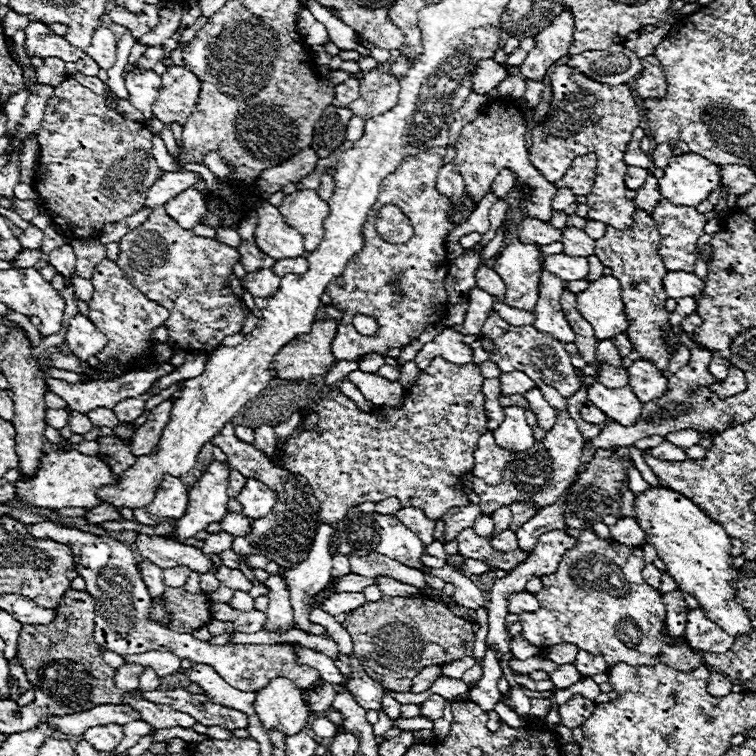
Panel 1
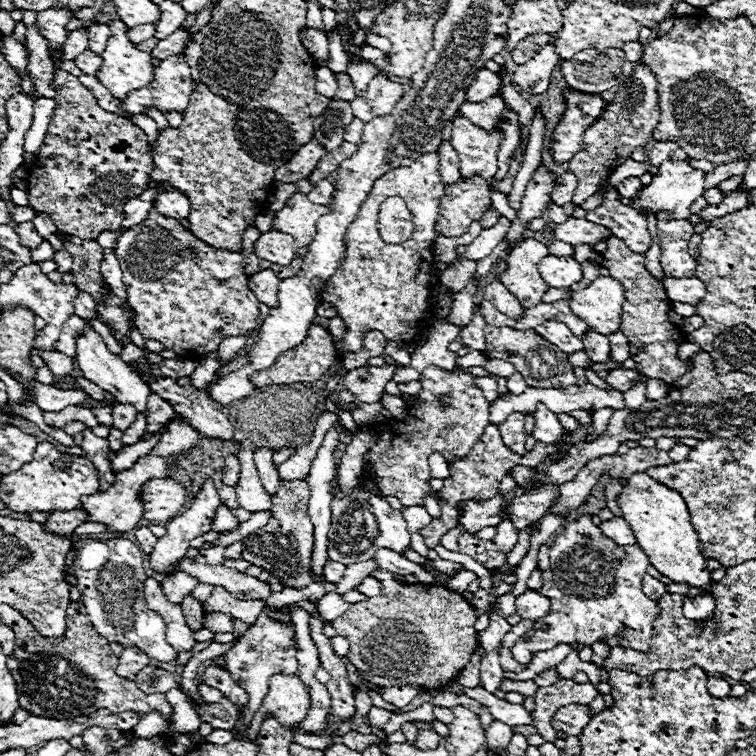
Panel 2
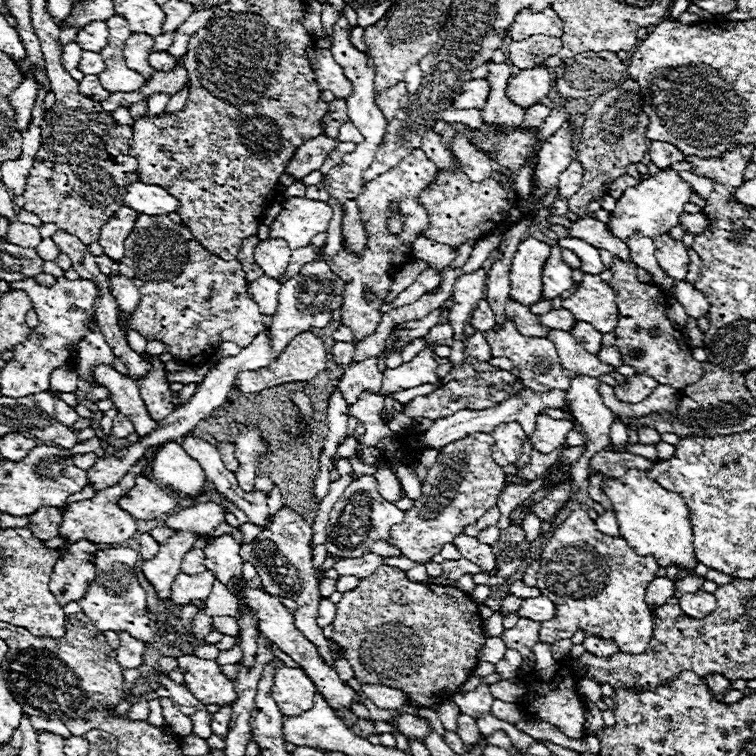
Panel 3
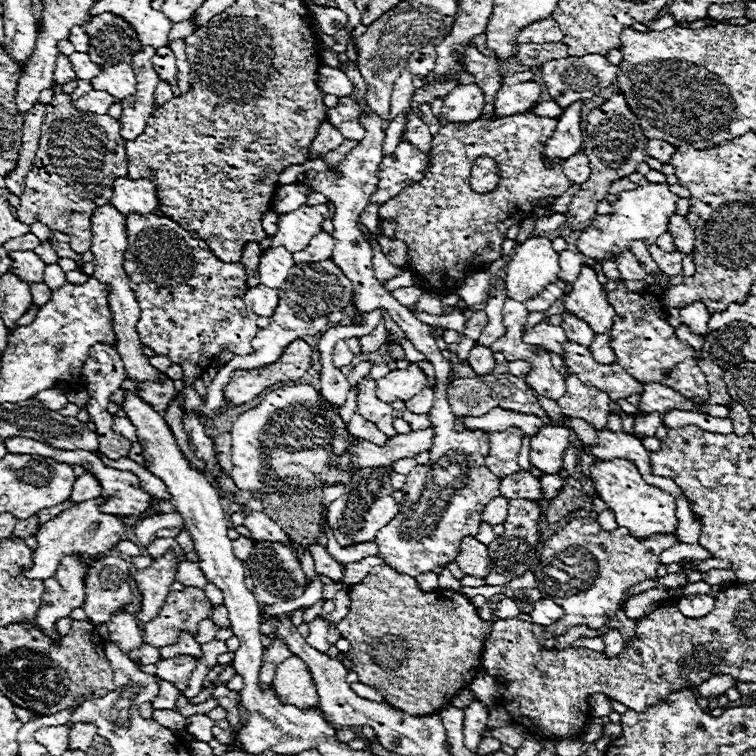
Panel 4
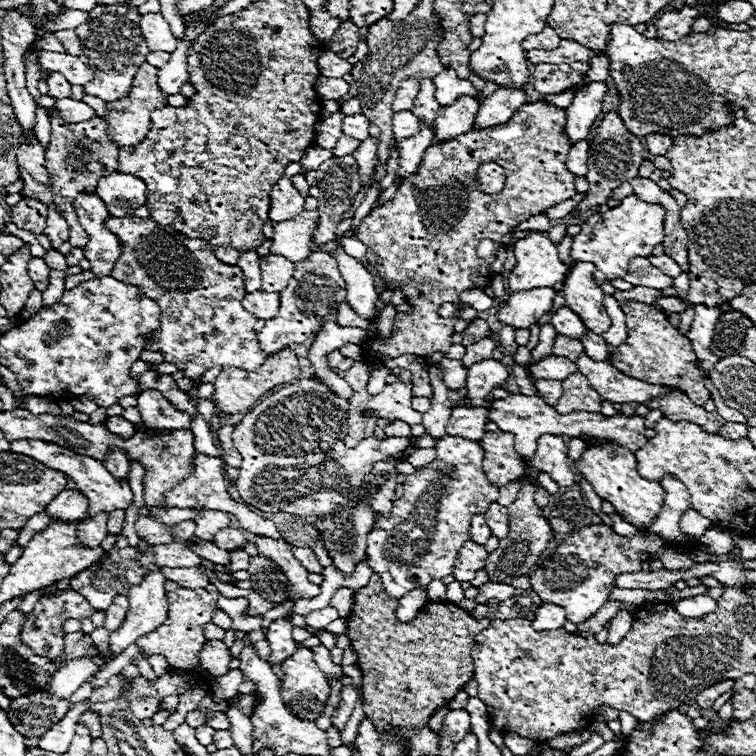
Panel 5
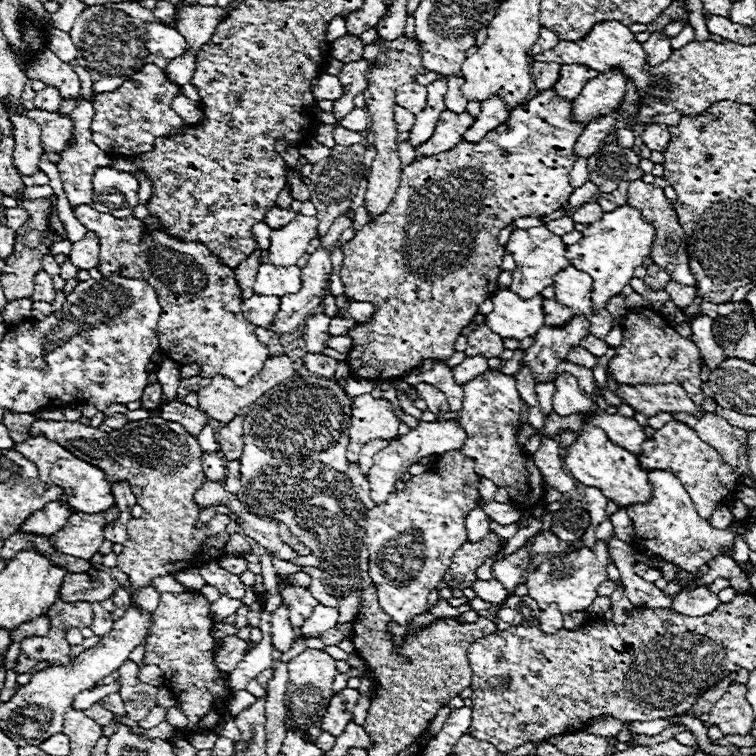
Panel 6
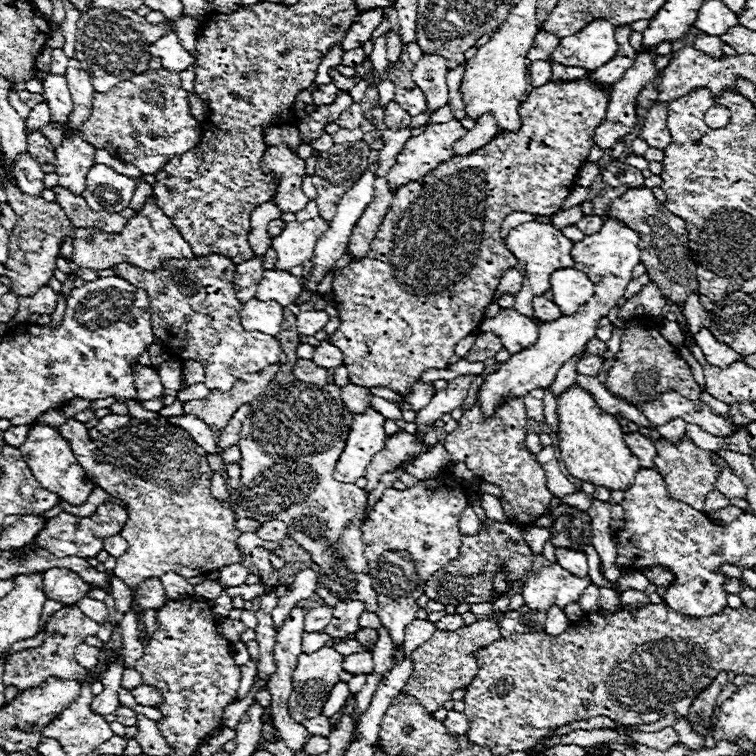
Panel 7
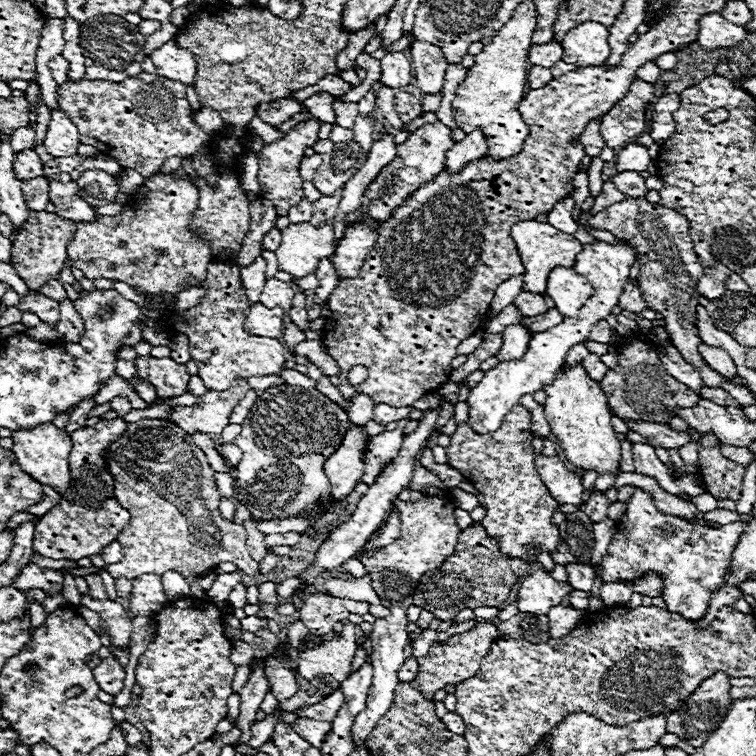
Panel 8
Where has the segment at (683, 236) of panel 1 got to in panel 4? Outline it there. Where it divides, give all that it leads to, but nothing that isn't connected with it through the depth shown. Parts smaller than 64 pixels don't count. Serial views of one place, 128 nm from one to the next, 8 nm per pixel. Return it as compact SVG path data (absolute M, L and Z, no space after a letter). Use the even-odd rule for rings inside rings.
M654 244L650 246L650 254L668 276L682 276L682 254L678 250L664 252Z

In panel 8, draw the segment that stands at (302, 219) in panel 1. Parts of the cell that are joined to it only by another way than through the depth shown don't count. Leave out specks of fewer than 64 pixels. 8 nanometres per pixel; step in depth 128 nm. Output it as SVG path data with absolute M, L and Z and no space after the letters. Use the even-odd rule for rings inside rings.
M342 188L330 198L322 196L320 200L314 202L314 214L308 224L290 224L288 228L282 230L282 242L276 250L280 270L284 270L296 278L302 278L306 274L312 274L322 258L334 254L334 216L338 210L340 196L342 196Z

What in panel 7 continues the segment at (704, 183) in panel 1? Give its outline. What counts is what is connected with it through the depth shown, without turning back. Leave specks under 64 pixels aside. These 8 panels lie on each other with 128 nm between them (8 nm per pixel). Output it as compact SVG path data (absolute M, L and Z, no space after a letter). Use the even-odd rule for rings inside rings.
M606 220L600 228L600 232L586 236L582 242L574 244L574 268L582 270L592 282L594 282L594 296L590 298L590 302L586 302L586 306L582 306L582 310L578 310L578 314L570 316L570 318L558 318L556 322L544 322L538 328L538 340L536 344L532 344L530 348L512 354L502 368L498 368L496 372L492 372L486 382L480 386L480 404L482 404L482 414L490 416L494 412L496 406L500 406L500 402L512 394L512 396L524 396L532 390L538 388L548 388L560 366L574 358L576 354L580 354L586 344L594 338L596 334L596 324L602 316L608 314L610 308L614 308L618 304L618 300L624 296L624 290L628 286L628 282L632 280L632 270L640 264L640 234L626 228L624 222L618 220Z

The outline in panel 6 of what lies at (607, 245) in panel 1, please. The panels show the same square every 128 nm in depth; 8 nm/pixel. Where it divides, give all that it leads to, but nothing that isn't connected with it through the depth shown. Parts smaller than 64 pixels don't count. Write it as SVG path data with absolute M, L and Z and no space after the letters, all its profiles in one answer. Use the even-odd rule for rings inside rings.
M630 308L624 316L624 340L616 356L610 360L610 374L618 384L680 384L692 402L702 404L702 380L700 380L700 352L690 338L680 336L670 324L654 310Z

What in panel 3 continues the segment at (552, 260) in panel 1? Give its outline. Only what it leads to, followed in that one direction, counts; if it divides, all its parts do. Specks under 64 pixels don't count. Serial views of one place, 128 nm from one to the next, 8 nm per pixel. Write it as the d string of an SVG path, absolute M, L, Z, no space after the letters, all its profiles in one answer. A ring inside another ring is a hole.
M554 244L550 252L552 252L552 254L550 254L550 258L548 258L546 266L544 266L544 272L542 272L542 278L544 278L542 296L544 296L544 298L562 296L562 292L566 292L566 290L570 290L570 288L574 286L572 268L562 262L560 246Z

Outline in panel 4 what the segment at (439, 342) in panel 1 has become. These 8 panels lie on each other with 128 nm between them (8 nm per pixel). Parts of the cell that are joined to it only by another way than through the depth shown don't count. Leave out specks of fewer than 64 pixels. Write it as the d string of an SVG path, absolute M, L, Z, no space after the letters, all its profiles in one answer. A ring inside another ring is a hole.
M410 364L406 370L392 370L386 378L376 382L376 396L382 402L408 400L426 388L426 374L418 364Z

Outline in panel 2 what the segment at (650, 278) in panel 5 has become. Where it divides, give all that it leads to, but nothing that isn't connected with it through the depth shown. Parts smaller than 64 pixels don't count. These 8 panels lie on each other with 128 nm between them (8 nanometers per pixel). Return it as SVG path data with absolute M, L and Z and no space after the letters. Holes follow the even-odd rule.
M570 216L564 224L556 224L550 232L552 240L562 240L568 244L594 244L596 240L608 240L608 236L612 236L612 232L604 226L574 216Z

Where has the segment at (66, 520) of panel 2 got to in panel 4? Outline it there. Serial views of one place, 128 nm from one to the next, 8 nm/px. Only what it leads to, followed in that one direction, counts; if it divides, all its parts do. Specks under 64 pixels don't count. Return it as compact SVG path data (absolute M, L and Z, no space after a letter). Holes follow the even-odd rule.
M34 516L34 518L28 518L26 522L18 522L12 536L28 538L28 536L36 536L38 530L40 530L40 522L38 522L38 516Z

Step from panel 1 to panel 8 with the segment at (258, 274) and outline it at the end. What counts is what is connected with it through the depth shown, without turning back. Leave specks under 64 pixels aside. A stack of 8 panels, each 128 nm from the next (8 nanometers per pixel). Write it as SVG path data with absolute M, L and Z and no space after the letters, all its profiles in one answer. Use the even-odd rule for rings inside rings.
M260 302L250 306L250 312L244 320L244 328L252 336L270 336L280 338L284 328L284 310L282 308L266 308Z

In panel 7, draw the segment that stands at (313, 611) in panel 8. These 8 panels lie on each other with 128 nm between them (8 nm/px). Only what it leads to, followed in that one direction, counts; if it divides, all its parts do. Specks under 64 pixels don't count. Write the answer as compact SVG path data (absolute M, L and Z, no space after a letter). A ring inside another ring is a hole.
M340 602L338 606L334 606L332 620L324 628L324 632L334 636L334 638L354 636L360 630L360 626L358 626L360 614L362 614L362 604L360 602Z

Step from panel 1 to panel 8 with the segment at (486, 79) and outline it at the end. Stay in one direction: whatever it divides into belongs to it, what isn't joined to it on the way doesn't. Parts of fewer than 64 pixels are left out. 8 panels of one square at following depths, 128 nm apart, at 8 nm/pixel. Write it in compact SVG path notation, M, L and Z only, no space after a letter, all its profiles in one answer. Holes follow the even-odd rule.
M442 122L436 124L426 124L422 128L418 128L414 134L408 136L408 140L404 144L398 146L398 158L394 158L394 162L390 162L390 166L386 166L378 178L370 184L370 188L366 190L366 196L362 200L362 208L354 214L350 214L346 220L352 224L358 216L362 216L362 212L372 214L380 224L384 220L388 220L388 216L392 214L392 210L396 206L400 206L404 202L404 198L408 194L412 194L414 190L418 190L422 184L430 182L436 178L436 174L440 174L444 170L444 162L446 162L446 152L454 146L456 142L452 140L452 132L448 126L444 126Z

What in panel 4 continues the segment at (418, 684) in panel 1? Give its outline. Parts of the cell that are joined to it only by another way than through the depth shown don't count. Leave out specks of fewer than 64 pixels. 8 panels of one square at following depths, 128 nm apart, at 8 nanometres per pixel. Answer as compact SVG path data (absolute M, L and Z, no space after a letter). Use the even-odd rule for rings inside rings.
M354 682L354 684L352 684L352 690L354 690L360 698L370 698L370 700L374 700L374 702L386 702L386 700L382 698L382 692L378 692L378 688L374 688L374 686L366 686L366 684L362 684L362 682Z

